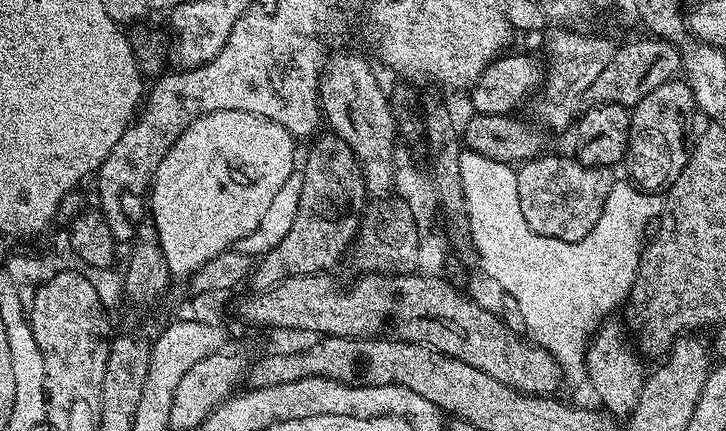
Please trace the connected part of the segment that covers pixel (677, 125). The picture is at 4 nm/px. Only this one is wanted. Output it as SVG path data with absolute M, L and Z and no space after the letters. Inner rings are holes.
M680 78L667 80L662 86L658 86L658 90L650 90L650 94L642 98L642 102L630 109L630 138L623 163L628 164L627 179L635 187L655 193L678 178L688 161L688 136L690 137L692 116L697 110L692 88Z

